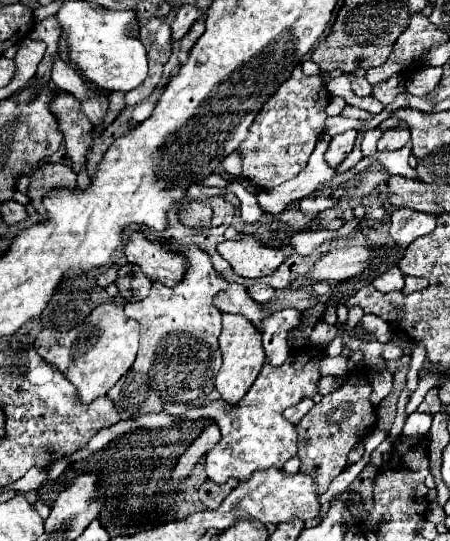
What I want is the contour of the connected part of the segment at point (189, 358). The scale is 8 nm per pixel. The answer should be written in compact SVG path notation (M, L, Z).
M145 230L143 234L147 240L161 242L167 250L183 254L189 260L189 266L177 286L167 288L161 282L153 282L153 290L145 300L125 304L125 314L139 322L141 340L135 364L107 392L115 402L121 420L133 420L147 412L183 414L189 408L203 406L215 386L215 376L221 366L217 342L221 334L221 310L213 304L213 298L227 290L227 280L213 268L211 256L199 246L179 246L171 240L163 240L153 230Z

